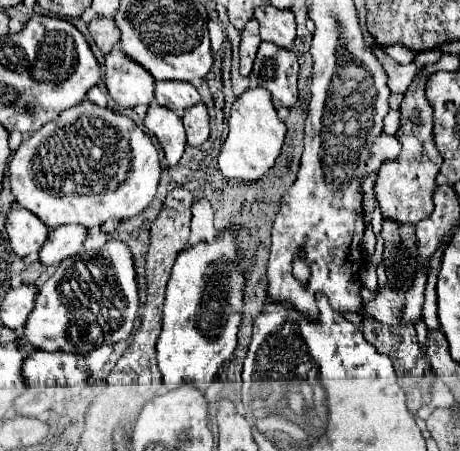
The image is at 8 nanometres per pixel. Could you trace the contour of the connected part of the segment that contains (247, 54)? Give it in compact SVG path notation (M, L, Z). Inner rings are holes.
M249 20L241 32L241 76L249 76L251 74L251 66L257 54L257 48L261 44L259 38L259 28L257 28L257 20Z

